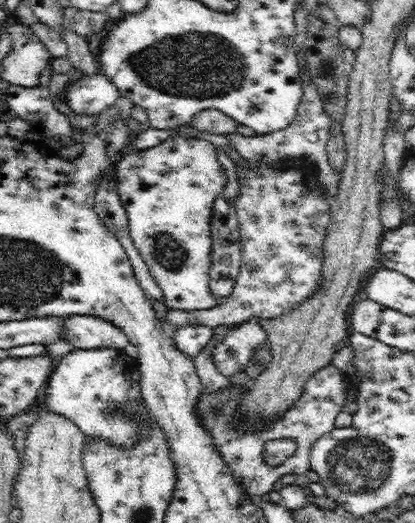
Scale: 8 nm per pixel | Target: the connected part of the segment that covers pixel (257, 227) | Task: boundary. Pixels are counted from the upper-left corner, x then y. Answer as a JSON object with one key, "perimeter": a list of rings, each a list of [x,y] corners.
{"perimeter":[[[286,158],[277,162],[249,162],[238,171],[239,184],[236,198],[236,217],[240,228],[242,257],[239,274],[232,293],[216,308],[197,311],[169,309],[166,318],[173,326],[182,327],[198,322],[216,328],[236,326],[253,316],[279,318],[297,309],[319,285],[323,269],[324,240],[330,222],[330,203],[325,199],[325,190],[317,181],[317,171],[307,159]]]}

